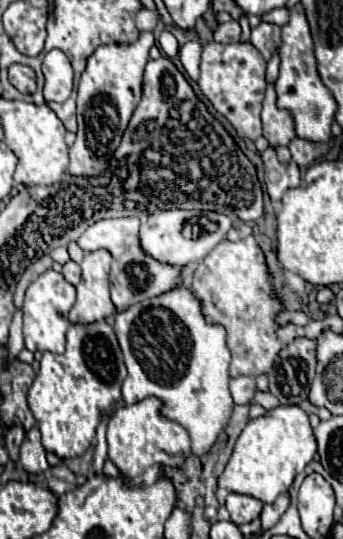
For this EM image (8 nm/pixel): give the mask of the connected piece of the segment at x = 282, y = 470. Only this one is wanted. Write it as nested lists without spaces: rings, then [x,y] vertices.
[[[276,406],[266,416],[254,418],[246,424],[236,440],[232,458],[218,478],[218,486],[230,492],[248,494],[264,504],[272,504],[286,492],[296,474],[300,474],[316,456],[316,438],[308,422],[308,414],[300,406]]]

